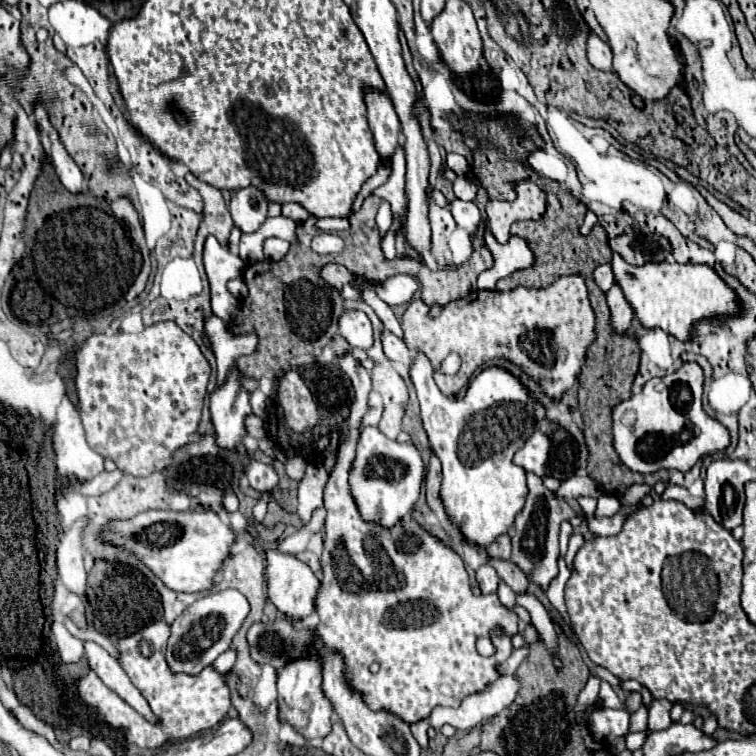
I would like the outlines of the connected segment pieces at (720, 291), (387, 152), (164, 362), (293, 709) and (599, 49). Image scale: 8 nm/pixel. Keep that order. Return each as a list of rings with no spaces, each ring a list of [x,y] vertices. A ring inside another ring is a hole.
[[[617,252],[611,260],[615,284],[623,290],[627,302],[631,304],[635,318],[643,328],[661,328],[677,340],[691,338],[693,322],[703,318],[735,316],[739,304],[735,294],[727,284],[715,274],[713,268],[705,264],[679,264],[679,262],[651,262],[643,266],[627,264]]]
[[[367,92],[365,102],[367,102],[369,126],[375,140],[375,150],[381,156],[381,162],[391,162],[395,148],[401,142],[401,126],[395,116],[393,104],[389,96],[375,92]]]
[[[157,322],[153,326],[147,326],[141,334],[125,334],[125,332],[115,332],[115,334],[91,334],[85,344],[79,348],[77,356],[75,356],[75,366],[77,366],[77,378],[75,378],[75,386],[77,386],[77,394],[79,394],[79,406],[81,406],[81,422],[83,428],[87,432],[87,442],[91,444],[91,448],[95,448],[95,452],[99,452],[103,458],[109,458],[115,462],[115,466],[123,472],[123,474],[131,474],[131,476],[149,476],[151,472],[155,472],[157,464],[167,460],[175,450],[179,450],[181,446],[185,446],[191,436],[197,432],[199,420],[201,420],[201,410],[203,410],[203,400],[207,396],[207,382],[211,376],[211,366],[205,360],[205,356],[201,354],[199,346],[195,344],[195,340],[185,334],[175,322]]]
[[[305,658],[287,664],[277,678],[277,706],[279,706],[279,720],[293,726],[297,734],[305,740],[325,738],[331,732],[331,702],[325,698],[321,690],[321,662],[319,658]]]
[[[595,34],[587,36],[587,60],[599,70],[611,70],[611,48]]]

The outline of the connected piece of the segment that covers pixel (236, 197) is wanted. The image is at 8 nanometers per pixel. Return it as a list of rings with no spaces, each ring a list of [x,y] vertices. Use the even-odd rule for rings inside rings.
[[[255,188],[237,190],[231,198],[229,210],[231,210],[231,216],[233,216],[233,224],[243,234],[257,232],[259,226],[267,218],[267,200]]]

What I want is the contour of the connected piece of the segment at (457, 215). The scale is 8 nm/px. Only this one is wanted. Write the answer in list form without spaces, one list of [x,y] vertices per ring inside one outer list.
[[[453,200],[449,204],[449,210],[457,226],[461,226],[469,238],[475,238],[481,226],[481,210],[473,202],[463,202],[463,200]]]

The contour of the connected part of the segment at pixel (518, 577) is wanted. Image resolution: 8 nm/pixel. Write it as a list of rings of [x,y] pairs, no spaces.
[[[499,558],[491,560],[489,564],[497,570],[499,578],[501,578],[515,594],[525,594],[525,592],[527,592],[529,582],[527,582],[525,574],[521,572],[521,568],[519,568],[517,564],[513,564],[513,562],[509,562],[509,560],[499,560]]]

